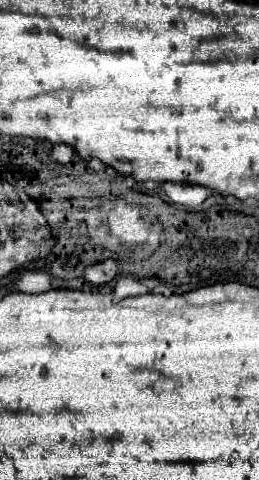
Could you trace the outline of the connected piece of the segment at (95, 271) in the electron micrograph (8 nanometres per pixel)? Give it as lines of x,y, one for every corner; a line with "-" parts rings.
105,259
83,271
83,279
93,285
107,285
115,279
115,275
117,275
117,263
113,259

